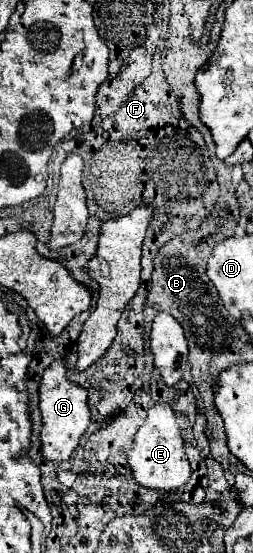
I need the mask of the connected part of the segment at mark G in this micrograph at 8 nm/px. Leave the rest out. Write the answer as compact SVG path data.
M64 358L52 362L40 382L40 412L42 412L42 432L40 432L40 440L42 440L42 450L40 454L46 460L54 460L54 462L62 462L68 460L70 454L76 450L80 436L86 432L88 424L90 424L90 408L88 408L88 390L82 388L80 384L74 384L68 380L66 376L66 362Z

